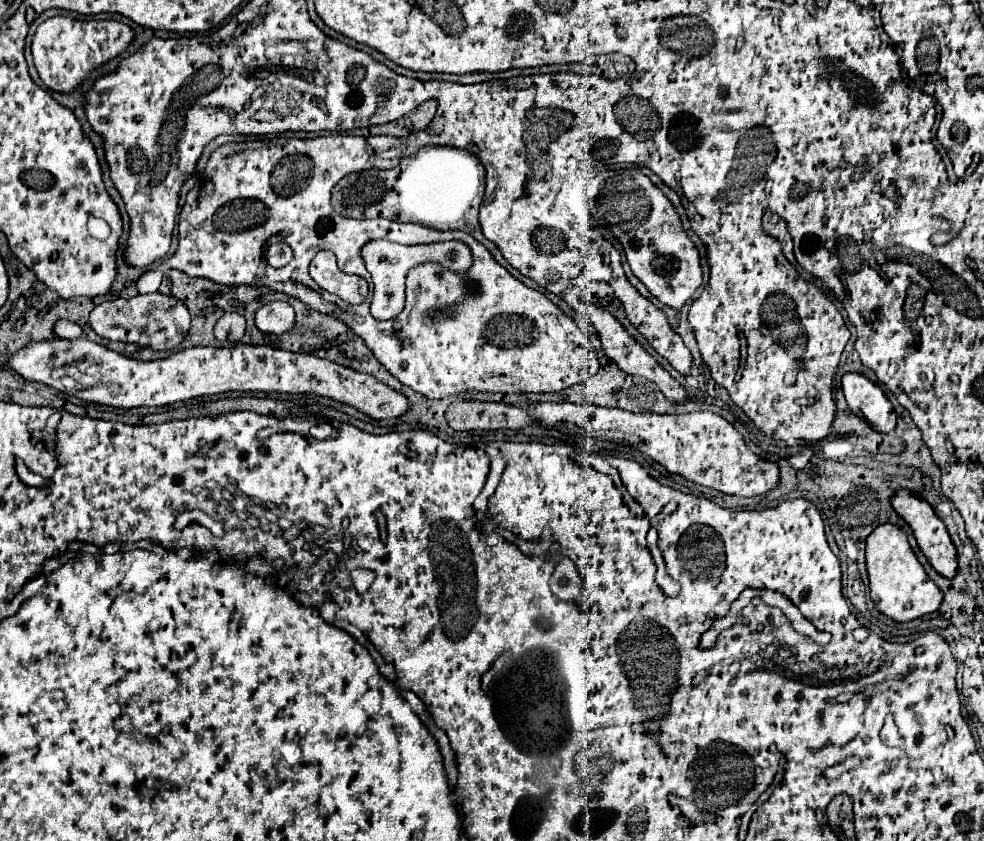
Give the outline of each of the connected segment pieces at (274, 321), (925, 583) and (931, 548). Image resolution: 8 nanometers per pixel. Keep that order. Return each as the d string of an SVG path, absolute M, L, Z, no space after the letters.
M286 301L266 303L256 311L256 327L262 333L284 335L284 333L290 333L294 325L296 325L296 313L292 305Z
M880 525L866 539L866 565L870 579L870 597L880 613L894 621L912 621L934 613L944 593L936 587L936 583L926 575L924 567L916 559L906 533L898 525Z
M898 491L894 497L892 497L892 505L896 509L896 513L910 525L916 541L918 541L918 547L920 551L926 555L926 559L930 561L930 565L942 575L942 577L956 577L958 573L958 557L956 557L956 547L948 535L948 529L946 525L942 523L942 519L934 513L934 509L928 505L928 501L924 501L920 495L912 493L912 491Z

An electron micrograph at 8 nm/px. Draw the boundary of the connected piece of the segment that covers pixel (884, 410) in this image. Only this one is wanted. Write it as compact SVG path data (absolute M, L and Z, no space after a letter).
M846 373L842 377L842 389L854 415L866 419L880 433L894 431L898 415L876 383L862 373Z

